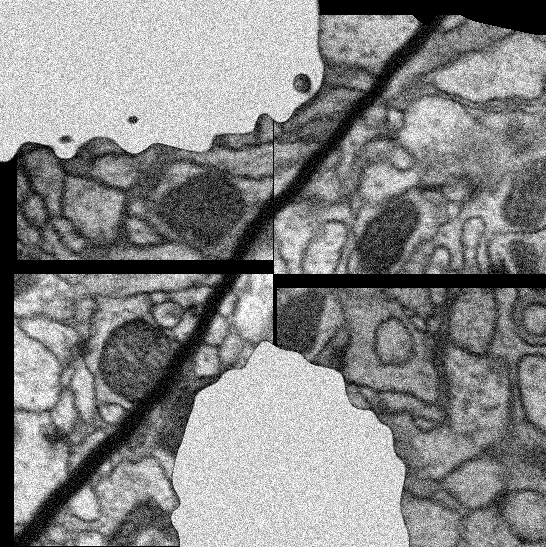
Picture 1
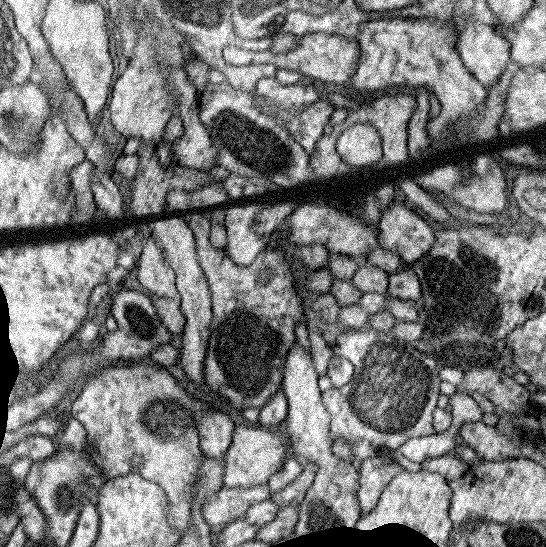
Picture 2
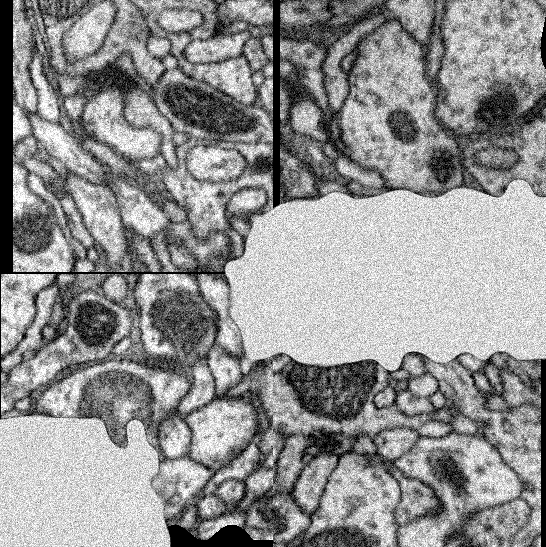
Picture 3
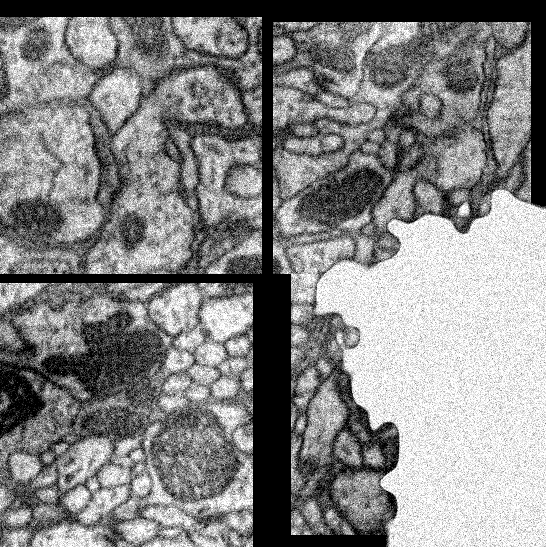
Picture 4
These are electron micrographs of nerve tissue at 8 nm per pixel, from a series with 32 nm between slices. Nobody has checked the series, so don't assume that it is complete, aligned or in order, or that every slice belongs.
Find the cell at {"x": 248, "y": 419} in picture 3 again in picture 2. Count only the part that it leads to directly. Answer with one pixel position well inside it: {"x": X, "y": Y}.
{"x": 254, "y": 454}

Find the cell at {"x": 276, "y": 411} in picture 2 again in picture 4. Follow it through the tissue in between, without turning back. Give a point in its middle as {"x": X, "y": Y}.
{"x": 346, "y": 450}

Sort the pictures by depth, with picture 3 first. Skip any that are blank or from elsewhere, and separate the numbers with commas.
3, 4, 1, 2

